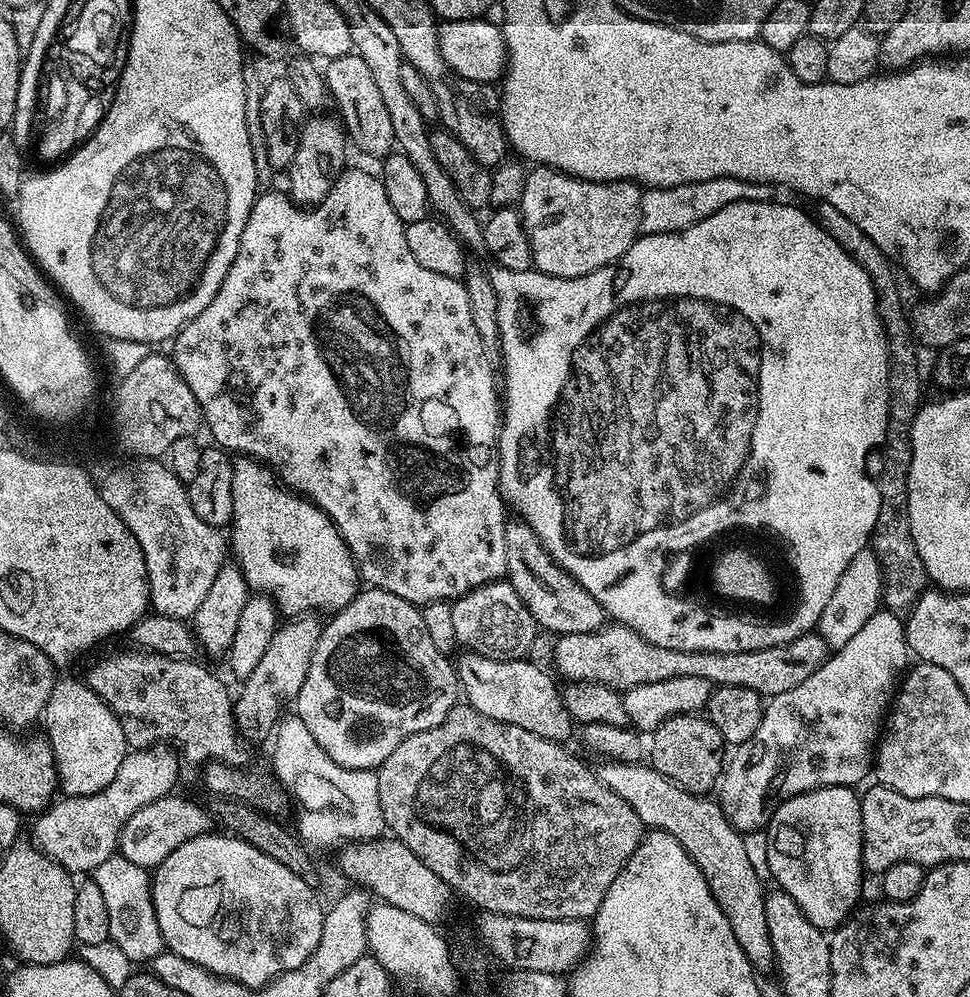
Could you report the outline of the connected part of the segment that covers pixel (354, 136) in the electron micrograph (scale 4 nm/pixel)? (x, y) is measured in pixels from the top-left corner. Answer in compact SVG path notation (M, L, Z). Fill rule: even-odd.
M358 55L343 56L327 61L323 65L325 84L328 87L328 95L340 107L338 113L342 121L342 127L350 141L351 147L368 156L383 158L397 147L394 138L394 126L390 123L390 113L386 111L386 105L378 91L378 85L374 82L366 62Z

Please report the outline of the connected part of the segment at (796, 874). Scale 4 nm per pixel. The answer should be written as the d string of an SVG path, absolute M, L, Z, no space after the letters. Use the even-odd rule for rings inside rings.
M849 785L816 788L814 791L792 796L781 801L775 814L768 821L767 854L770 877L777 887L797 902L807 920L820 931L832 932L849 919L859 905L864 878L861 862L861 804L856 790Z

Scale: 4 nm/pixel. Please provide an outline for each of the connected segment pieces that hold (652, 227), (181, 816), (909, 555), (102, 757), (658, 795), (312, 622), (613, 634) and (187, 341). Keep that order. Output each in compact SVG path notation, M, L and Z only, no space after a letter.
M710 178L706 182L690 182L669 188L644 188L640 194L640 232L645 236L681 232L702 222L702 218L710 218L710 214L718 214L722 206L755 200L757 196L757 185L738 178Z
M169 794L150 802L150 806L142 806L126 826L122 826L120 835L119 855L126 857L134 866L142 866L155 870L182 842L190 842L192 838L207 836L213 831L214 821L209 809L192 800L183 800L177 794Z
M817 200L811 205L811 215L816 223L822 225L826 234L870 274L872 285L876 291L876 309L880 321L884 323L884 332L888 336L888 433L882 445L884 465L880 468L880 476L876 480L880 505L878 506L878 522L873 532L870 547L876 553L878 562L884 567L885 609L897 614L911 609L918 597L929 587L928 572L924 568L922 558L918 554L918 546L914 546L914 538L910 534L910 518L908 517L908 471L912 457L912 423L916 417L916 409L922 403L920 397L920 360L916 357L917 341L914 339L914 328L910 323L909 313L904 313L904 304L900 301L900 288L896 285L897 269L887 254L873 242L862 230L858 230L858 222L850 222L842 210L830 206L830 202Z
M57 683L56 687L52 689L52 696L48 699L48 705L42 713L43 724L43 735L46 737L48 745L54 750L58 788L64 796L98 794L98 790L106 790L106 786L110 786L110 782L114 782L114 774L118 774L118 766L122 766L125 756L130 751L126 742L126 734L122 734L122 726L116 715L110 710L110 706L106 706L106 702L102 702L102 698L98 698L98 694L94 694L94 690L88 687L87 683Z
M604 762L595 769L596 777L618 798L625 800L638 814L638 818L644 823L645 829L665 832L675 838L686 850L686 854L698 866L702 878L712 891L712 897L718 902L722 914L726 914L726 922L730 922L730 930L734 930L734 938L738 938L738 946L742 946L742 954L752 963L757 973L773 971L774 957L772 955L772 939L770 930L766 922L766 895L765 881L760 880L757 874L754 874L753 864L749 863L749 856L746 855L746 846L744 845L744 836L728 821L726 814L721 810L719 803L708 796L695 796L686 790L682 790L674 782L670 782L658 770L649 766L647 763L639 764L614 764Z
M309 614L284 622L288 624L281 623L274 638L270 638L270 646L266 646L257 668L242 682L241 688L244 689L240 697L235 697L234 711L238 730L245 741L267 741L282 719L280 696L295 698L298 690L302 690L302 682L306 682L306 670L310 670L310 658L314 658L314 650L318 646L322 627L320 619L319 615Z
M609 623L599 632L571 632L556 636L552 660L565 681L578 684L601 684L617 690L646 686L648 682L666 682L668 678L706 678L714 686L742 686L754 690L761 698L771 698L802 686L814 670L830 655L823 636L810 631L805 636L753 652L683 652L654 646L625 624Z
M349 167L337 178L330 194L326 194L326 198L321 204L309 208L295 203L291 196L283 191L280 192L278 190L261 191L257 195L254 206L250 210L250 218L242 230L242 242L238 246L238 254L226 274L226 278L222 278L222 286L218 290L218 294L214 294L210 306L206 306L206 310L202 310L202 314L198 314L198 318L191 320L170 344L172 347L170 359L175 364L178 374L186 382L186 386L190 386L190 394L194 394L194 398L198 402L203 423L206 428L208 424L209 434L216 439L213 441L229 453L251 456L252 459L269 465L285 488L319 506L334 522L338 534L342 534L350 554L356 560L356 566L360 569L361 581L365 585L381 588L390 594L398 594L398 598L402 598L406 602L423 606L429 604L431 600L451 602L457 596L464 596L478 586L505 579L508 575L506 570L506 530L504 529L506 505L503 496L500 495L500 462L498 459L502 404L498 399L497 377L496 380L492 377L494 364L489 360L486 350L482 346L482 338L478 338L478 330L474 327L474 317L470 314L470 298L464 289L463 279L446 274L436 274L434 270L426 270L426 266L419 264L418 258L414 258L414 254L410 254L410 246L406 246L406 234L404 233L406 225L400 221L398 214L394 214L394 209L390 206L390 198L386 198L383 179L379 175L371 176L370 173L363 172L360 168Z

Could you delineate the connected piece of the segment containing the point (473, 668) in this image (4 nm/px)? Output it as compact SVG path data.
M461 651L454 660L459 691L466 703L478 710L478 714L486 714L486 718L522 726L522 730L530 730L530 734L538 734L547 740L567 741L574 721L564 708L561 689L530 661L528 658L495 660L477 652Z

